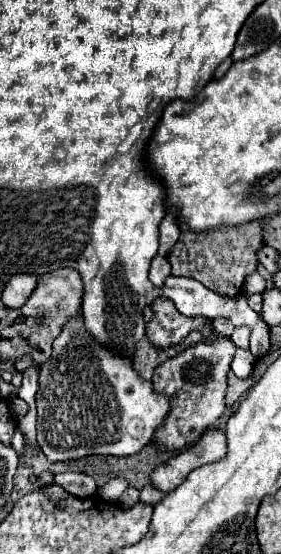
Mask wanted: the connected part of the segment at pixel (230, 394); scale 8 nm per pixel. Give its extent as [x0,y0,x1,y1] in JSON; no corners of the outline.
[226,373,252,407]

